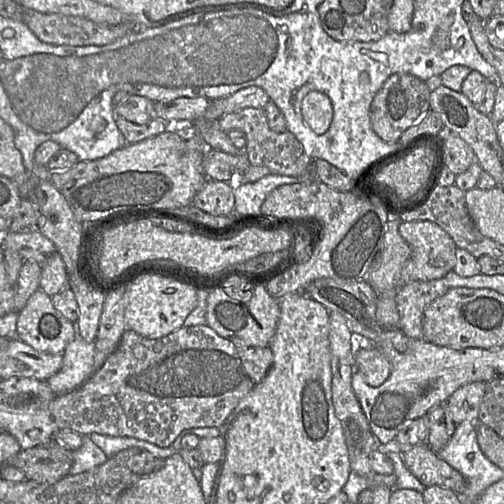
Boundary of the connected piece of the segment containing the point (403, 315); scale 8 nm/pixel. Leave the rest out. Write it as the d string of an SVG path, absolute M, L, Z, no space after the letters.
M442 278L431 281L413 281L402 286L396 296L400 316L398 329L408 338L423 338L425 308L448 290Z

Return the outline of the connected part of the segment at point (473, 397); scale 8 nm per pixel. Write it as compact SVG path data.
M473 382L458 388L447 400L446 409L456 425L463 422L476 422L486 384Z

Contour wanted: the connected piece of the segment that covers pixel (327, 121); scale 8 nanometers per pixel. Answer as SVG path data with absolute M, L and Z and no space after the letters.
M319 91L310 92L303 98L301 112L306 125L317 135L325 134L333 121L332 102Z

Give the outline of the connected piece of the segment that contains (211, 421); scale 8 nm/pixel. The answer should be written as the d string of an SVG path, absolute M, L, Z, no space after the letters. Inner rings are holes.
M208 325L184 327L159 339L145 338L132 330L125 330L117 348L107 357L104 364L80 387L63 395L56 396L48 405L48 410L58 430L70 430L81 436L92 433L112 437L132 437L147 441L161 448L173 444L176 438L185 430L192 428L216 427L220 428L236 408L239 402L252 391L267 375L273 363L273 354L269 346L266 347L239 347L231 341L219 336Z

